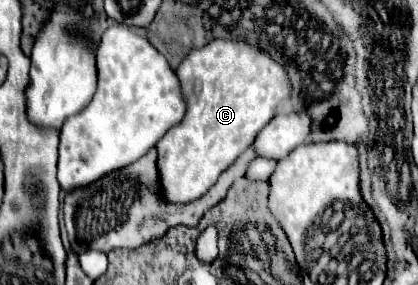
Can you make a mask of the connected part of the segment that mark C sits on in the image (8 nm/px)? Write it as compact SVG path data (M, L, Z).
M214 39L190 51L176 73L188 111L184 121L158 141L158 171L162 195L168 201L194 201L252 145L260 129L276 115L280 101L290 97L292 83L284 65L260 45L230 39Z

